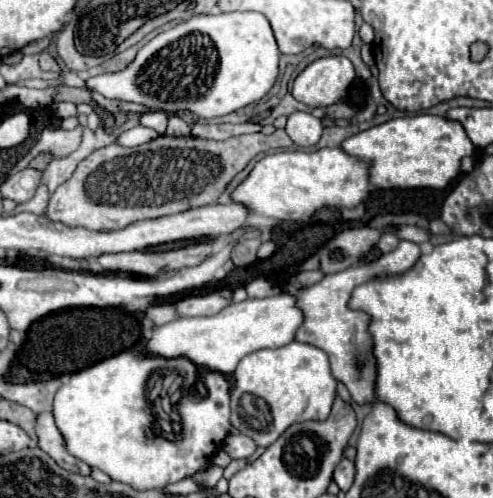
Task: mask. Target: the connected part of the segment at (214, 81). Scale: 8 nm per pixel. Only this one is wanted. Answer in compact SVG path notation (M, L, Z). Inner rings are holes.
M227 12L217 16L197 14L147 42L125 70L87 80L87 88L97 90L105 98L145 104L151 110L163 110L169 114L191 110L197 118L217 118L259 102L273 88L279 76L279 56L281 52L271 24L259 12Z

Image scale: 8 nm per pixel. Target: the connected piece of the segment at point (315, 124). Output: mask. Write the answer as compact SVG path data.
M293 112L287 120L285 132L289 134L289 138L301 146L301 148L309 148L315 146L321 138L323 132L323 124L319 118L307 114L307 112Z

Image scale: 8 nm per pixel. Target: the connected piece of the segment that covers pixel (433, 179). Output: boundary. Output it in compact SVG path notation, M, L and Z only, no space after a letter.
M435 114L393 118L347 138L341 148L365 162L371 162L371 184L379 188L433 188L445 190L459 174L461 160L475 154L475 144L457 120Z

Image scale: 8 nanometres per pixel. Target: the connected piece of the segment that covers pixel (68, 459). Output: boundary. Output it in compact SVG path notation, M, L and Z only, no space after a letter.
M43 412L37 416L37 436L39 436L39 448L45 450L49 456L53 456L53 460L57 460L57 464L61 464L63 468L69 468L71 472L77 472L81 476L91 474L89 464L85 464L69 454L65 438L59 432L59 428L55 426L53 414Z

